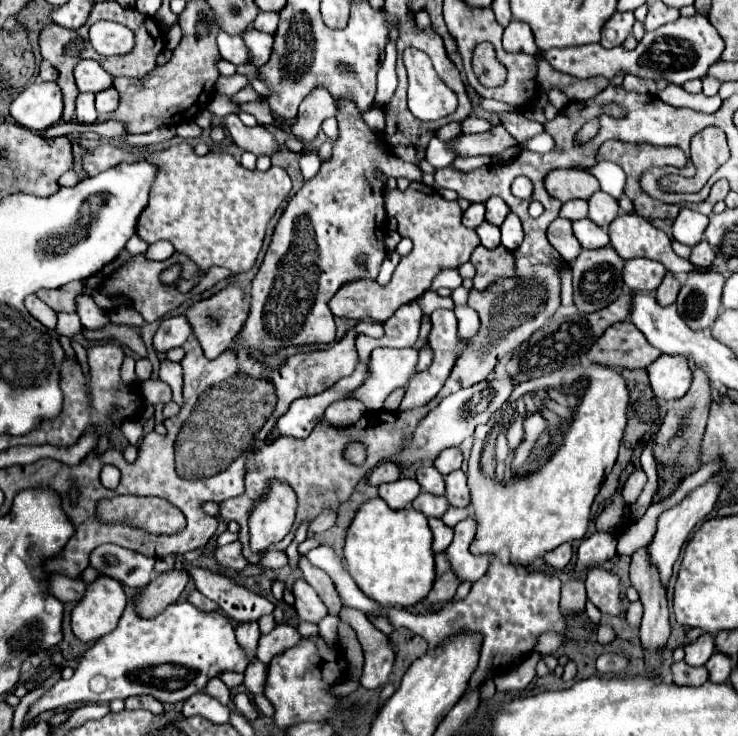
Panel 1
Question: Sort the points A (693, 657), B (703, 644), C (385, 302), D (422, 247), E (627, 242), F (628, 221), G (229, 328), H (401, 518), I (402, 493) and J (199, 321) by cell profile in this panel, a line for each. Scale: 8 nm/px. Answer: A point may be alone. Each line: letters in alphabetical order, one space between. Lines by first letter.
A B
C D
E F
G J
H
I

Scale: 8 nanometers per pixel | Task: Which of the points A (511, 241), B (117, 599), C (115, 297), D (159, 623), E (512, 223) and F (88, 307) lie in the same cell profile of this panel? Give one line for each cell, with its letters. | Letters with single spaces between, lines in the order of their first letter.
A E
B
C
D
F

